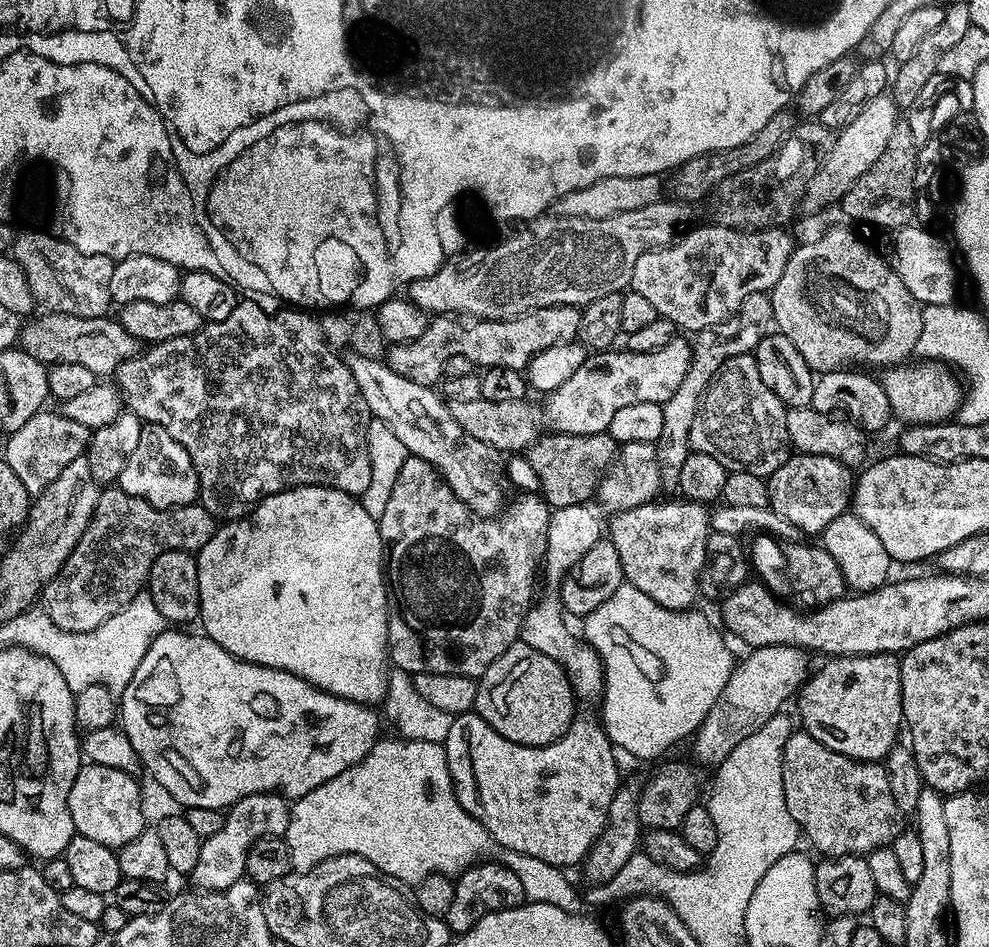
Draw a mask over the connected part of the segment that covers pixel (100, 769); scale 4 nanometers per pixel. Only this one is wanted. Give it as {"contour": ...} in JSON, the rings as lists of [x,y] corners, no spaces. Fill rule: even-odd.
{"contour":[[[85,763],[78,778],[74,778],[74,786],[70,786],[68,799],[76,835],[94,838],[94,842],[102,842],[102,846],[113,850],[134,842],[134,838],[138,838],[138,834],[142,834],[146,827],[144,804],[140,801],[140,782],[137,777],[122,770]]]}

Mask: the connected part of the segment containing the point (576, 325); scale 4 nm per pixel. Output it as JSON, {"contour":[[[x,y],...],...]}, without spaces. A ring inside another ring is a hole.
{"contour":[[[570,304],[536,308],[533,312],[515,316],[513,320],[472,318],[465,322],[452,314],[440,314],[429,319],[426,330],[422,330],[422,338],[409,344],[391,345],[386,352],[386,363],[398,374],[410,378],[410,382],[418,382],[427,388],[439,385],[439,380],[445,379],[444,367],[454,354],[466,355],[470,362],[481,369],[524,370],[542,350],[550,350],[550,346],[573,343],[580,335],[580,314],[581,309]]]}

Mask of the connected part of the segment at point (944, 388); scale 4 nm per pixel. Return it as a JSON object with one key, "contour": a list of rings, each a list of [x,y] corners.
{"contour":[[[922,362],[920,366],[912,363],[889,367],[885,371],[888,373],[882,376],[893,417],[897,421],[905,420],[903,423],[908,426],[951,421],[959,413],[962,403],[962,384],[957,373],[943,362]]]}

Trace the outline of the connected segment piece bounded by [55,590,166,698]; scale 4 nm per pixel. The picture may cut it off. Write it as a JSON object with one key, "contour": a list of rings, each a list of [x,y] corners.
{"contour":[[[142,590],[121,612],[115,612],[92,627],[96,628],[74,633],[64,644],[64,656],[57,655],[55,662],[73,693],[86,690],[86,686],[101,684],[119,698],[126,686],[130,686],[130,678],[134,678],[134,670],[138,670],[138,662],[146,658],[146,650],[150,650],[154,638],[165,631],[166,621],[162,614],[158,614],[154,598],[150,598],[148,591]]]}

